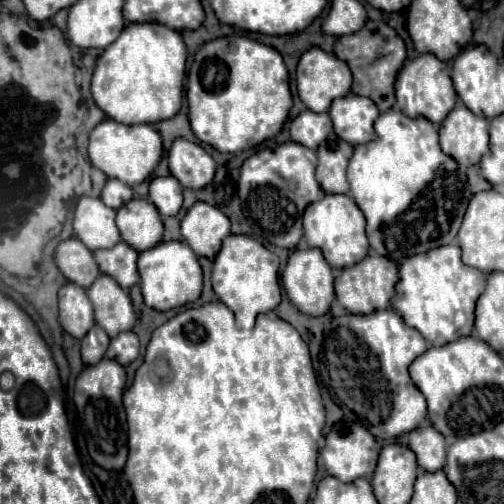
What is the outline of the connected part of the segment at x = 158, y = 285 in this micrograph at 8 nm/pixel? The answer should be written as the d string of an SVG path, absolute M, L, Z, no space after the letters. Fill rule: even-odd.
M160 241L158 245L140 251L138 273L144 303L156 311L168 311L194 303L202 293L202 267L194 251L184 241Z

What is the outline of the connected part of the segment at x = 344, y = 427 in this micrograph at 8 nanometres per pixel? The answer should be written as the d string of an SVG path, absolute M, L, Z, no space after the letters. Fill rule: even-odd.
M336 423L332 431L326 435L326 445L322 449L322 459L330 475L338 477L340 481L348 483L356 477L370 477L376 469L376 457L378 457L378 441L358 423Z

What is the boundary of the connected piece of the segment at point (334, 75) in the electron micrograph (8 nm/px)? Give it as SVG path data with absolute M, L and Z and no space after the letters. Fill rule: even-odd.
M312 47L308 51L302 53L300 61L298 61L298 69L296 69L296 85L298 85L298 97L302 99L302 103L316 111L328 111L328 105L332 103L332 99L336 97L344 97L350 93L350 81L352 81L352 73L348 69L348 65L344 61L340 61L336 55L322 51L320 47Z

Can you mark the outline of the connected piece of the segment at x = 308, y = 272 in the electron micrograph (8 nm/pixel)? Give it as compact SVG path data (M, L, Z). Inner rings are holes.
M308 247L308 249L292 251L286 263L286 269L282 273L282 285L292 305L308 315L328 313L330 303L334 301L334 273L330 265L324 261L324 255L320 253L320 249Z

